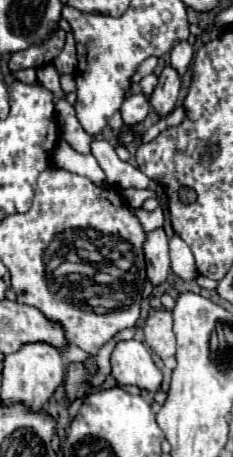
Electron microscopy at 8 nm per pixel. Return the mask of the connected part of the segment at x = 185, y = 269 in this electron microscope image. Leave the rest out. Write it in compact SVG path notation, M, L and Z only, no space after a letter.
M177 234L169 240L169 254L171 254L171 270L177 276L181 276L183 280L193 280L197 276L191 248Z

